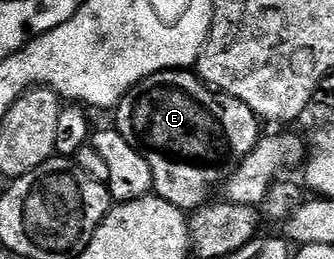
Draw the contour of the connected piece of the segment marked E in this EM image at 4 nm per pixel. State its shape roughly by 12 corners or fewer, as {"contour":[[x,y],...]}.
{"contour":[[191,69],[142,79],[114,130],[185,213],[261,138]]}

